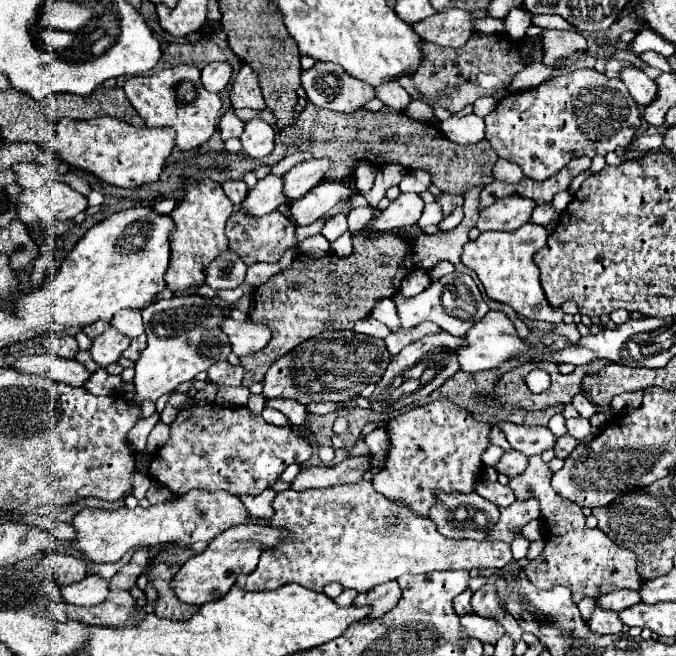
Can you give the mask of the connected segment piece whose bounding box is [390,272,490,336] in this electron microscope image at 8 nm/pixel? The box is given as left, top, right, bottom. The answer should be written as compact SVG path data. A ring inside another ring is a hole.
M452 272L452 274L442 276L440 280L432 282L418 296L404 298L402 294L396 294L396 296L390 296L390 298L396 304L396 312L398 312L402 330L410 330L410 328L418 326L420 322L430 320L452 336L464 336L468 332L468 328L472 328L490 310L484 304L482 294L480 294L478 286L474 284L474 280L468 274L460 274L460 272Z

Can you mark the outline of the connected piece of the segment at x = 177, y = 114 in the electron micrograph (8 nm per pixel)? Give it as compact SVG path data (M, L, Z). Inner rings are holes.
M178 64L152 76L134 76L124 82L124 92L134 110L144 118L148 128L174 128L178 132L176 146L190 150L204 144L216 130L216 116L222 108L218 94L208 92L200 82L200 70L190 64Z

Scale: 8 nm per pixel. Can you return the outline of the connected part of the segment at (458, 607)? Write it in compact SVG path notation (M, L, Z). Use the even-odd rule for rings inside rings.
M464 590L462 594L456 596L456 600L452 602L454 610L458 616L464 616L464 614L472 614L472 606L470 606L470 598L472 598L472 590Z

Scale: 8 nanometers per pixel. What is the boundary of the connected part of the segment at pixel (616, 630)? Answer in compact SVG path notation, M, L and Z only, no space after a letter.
M596 606L588 626L590 626L590 630L596 632L596 634L620 634L624 624L620 622L620 618L618 618L616 612L602 610L600 606Z

